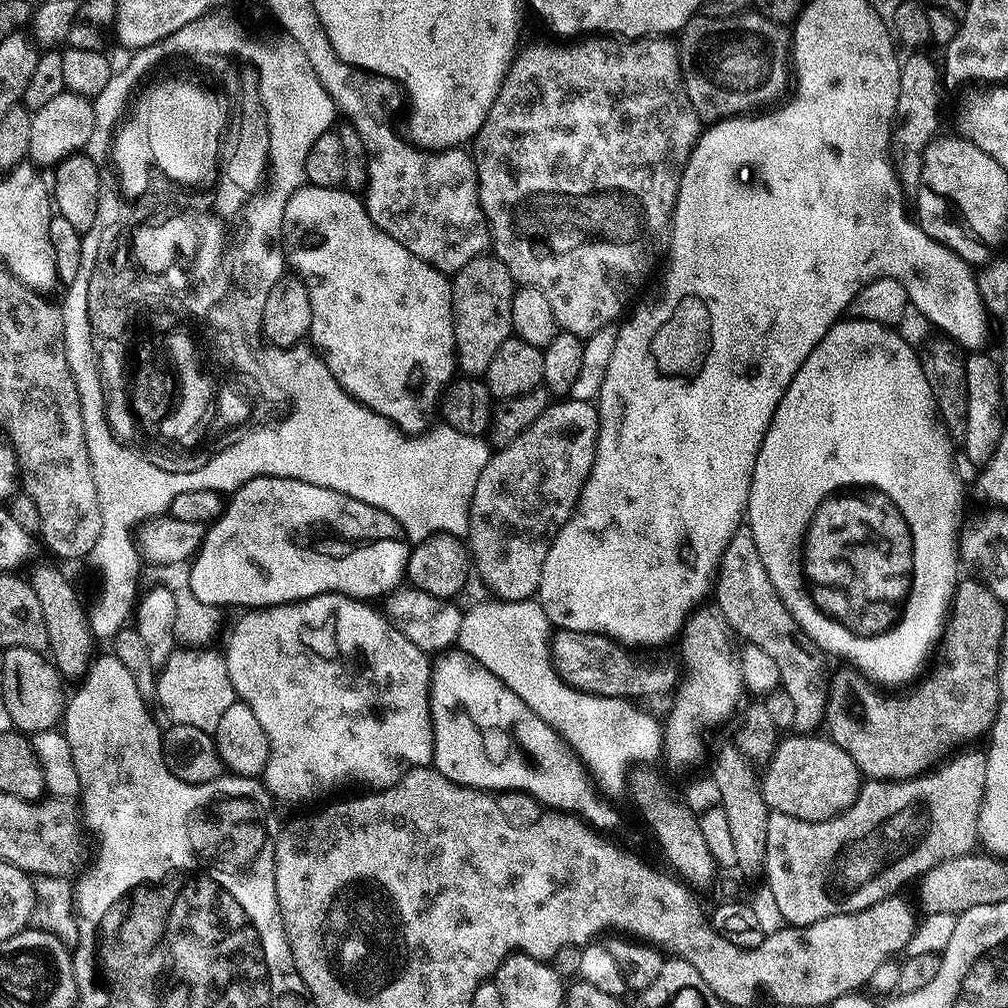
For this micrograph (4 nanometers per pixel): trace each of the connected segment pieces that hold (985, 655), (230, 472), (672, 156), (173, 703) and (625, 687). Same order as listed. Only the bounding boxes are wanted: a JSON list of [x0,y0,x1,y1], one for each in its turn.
[[823,578,1006,780],[82,343,490,639],[474,38,702,338],[155,646,238,733],[551,630,682,702]]

